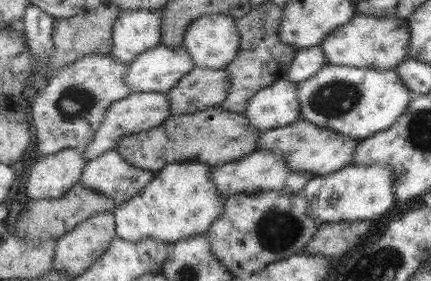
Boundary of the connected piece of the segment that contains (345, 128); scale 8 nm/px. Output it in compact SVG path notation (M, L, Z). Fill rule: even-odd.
M325 64L315 75L297 84L298 107L301 118L315 126L361 140L398 121L410 104L408 90L394 70Z

